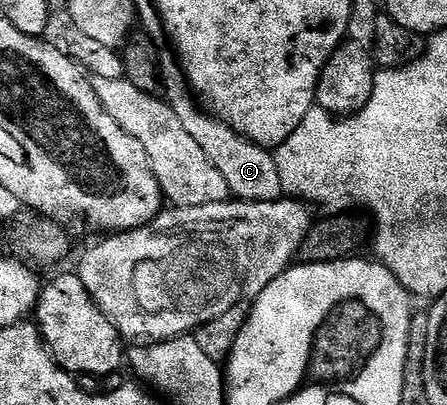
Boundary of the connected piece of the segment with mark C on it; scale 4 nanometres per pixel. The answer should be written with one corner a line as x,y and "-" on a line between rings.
160,50
159,77
163,81
162,94
166,102
170,103
173,113
177,113
181,125
189,132
189,137
193,137
193,141
201,145
205,157
209,157
209,161
217,165
221,177
225,177
225,185
229,185
232,196
236,200
260,203
284,198
281,173
277,173
274,154
268,148
249,142
246,137
237,134
228,123
220,123
218,119
208,114
197,102
191,90
191,84
188,83
182,67
179,66
176,56
170,50

